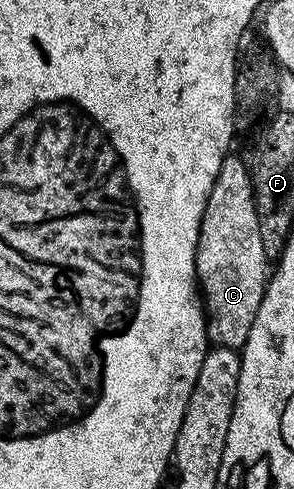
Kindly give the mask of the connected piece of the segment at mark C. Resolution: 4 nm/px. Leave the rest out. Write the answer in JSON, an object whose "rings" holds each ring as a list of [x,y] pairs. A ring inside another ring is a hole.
{"rings":[[[226,156],[209,192],[207,207],[203,211],[203,219],[199,227],[195,267],[197,284],[205,307],[205,330],[210,342],[223,349],[240,351],[247,343],[247,335],[251,332],[251,323],[255,323],[255,315],[259,315],[259,303],[263,303],[265,287],[271,276],[271,259],[263,251],[263,235],[259,235],[259,219],[257,204],[253,198],[250,166],[248,164],[245,166],[239,158],[233,156]]]}

